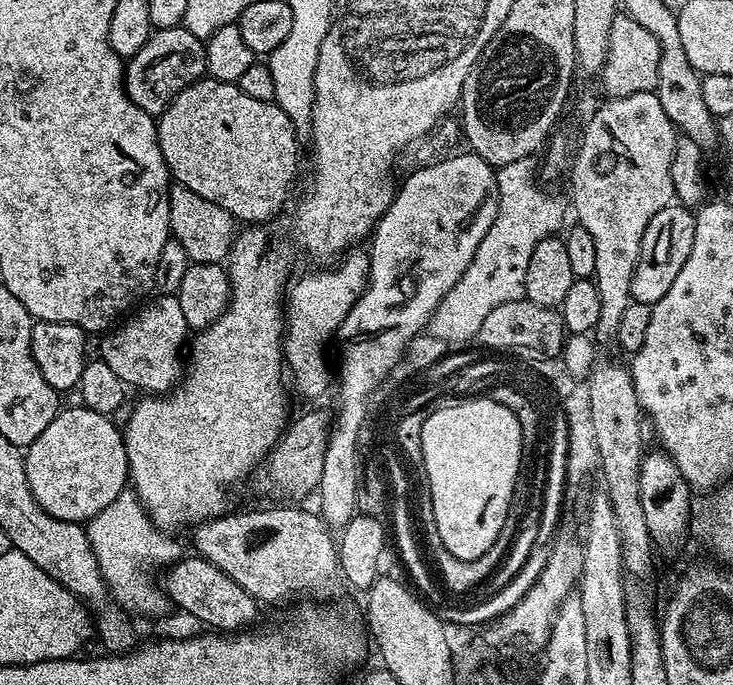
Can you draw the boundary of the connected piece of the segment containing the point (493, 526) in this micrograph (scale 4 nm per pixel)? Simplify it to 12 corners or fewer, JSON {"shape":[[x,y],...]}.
{"shape":[[491,398],[431,409],[421,450],[442,544],[506,522],[522,430]]}

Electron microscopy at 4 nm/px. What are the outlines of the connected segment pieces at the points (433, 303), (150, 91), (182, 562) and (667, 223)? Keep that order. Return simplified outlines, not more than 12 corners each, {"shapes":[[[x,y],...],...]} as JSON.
{"shapes":[[[477,152],[395,189],[340,323],[326,454],[429,327],[498,210]],[[158,28],[127,57],[124,89],[153,118],[205,79],[205,41]],[[189,554],[162,587],[188,616],[223,633],[247,629],[258,602]],[[667,204],[646,226],[632,279],[658,302],[690,258],[696,217]]]}

